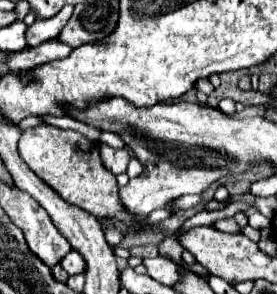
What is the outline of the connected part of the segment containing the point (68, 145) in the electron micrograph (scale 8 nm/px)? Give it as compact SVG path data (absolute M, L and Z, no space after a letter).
M42 124L42 126L34 126L22 132L18 150L24 162L28 164L28 168L40 180L44 180L50 188L54 188L66 202L94 214L96 218L120 220L128 224L128 228L132 228L134 232L144 232L144 230L156 232L158 230L158 224L148 222L148 218L140 220L138 216L132 216L132 212L128 212L124 204L120 204L116 176L104 168L100 160L98 144L90 142L84 134L76 130L62 130L62 128Z

